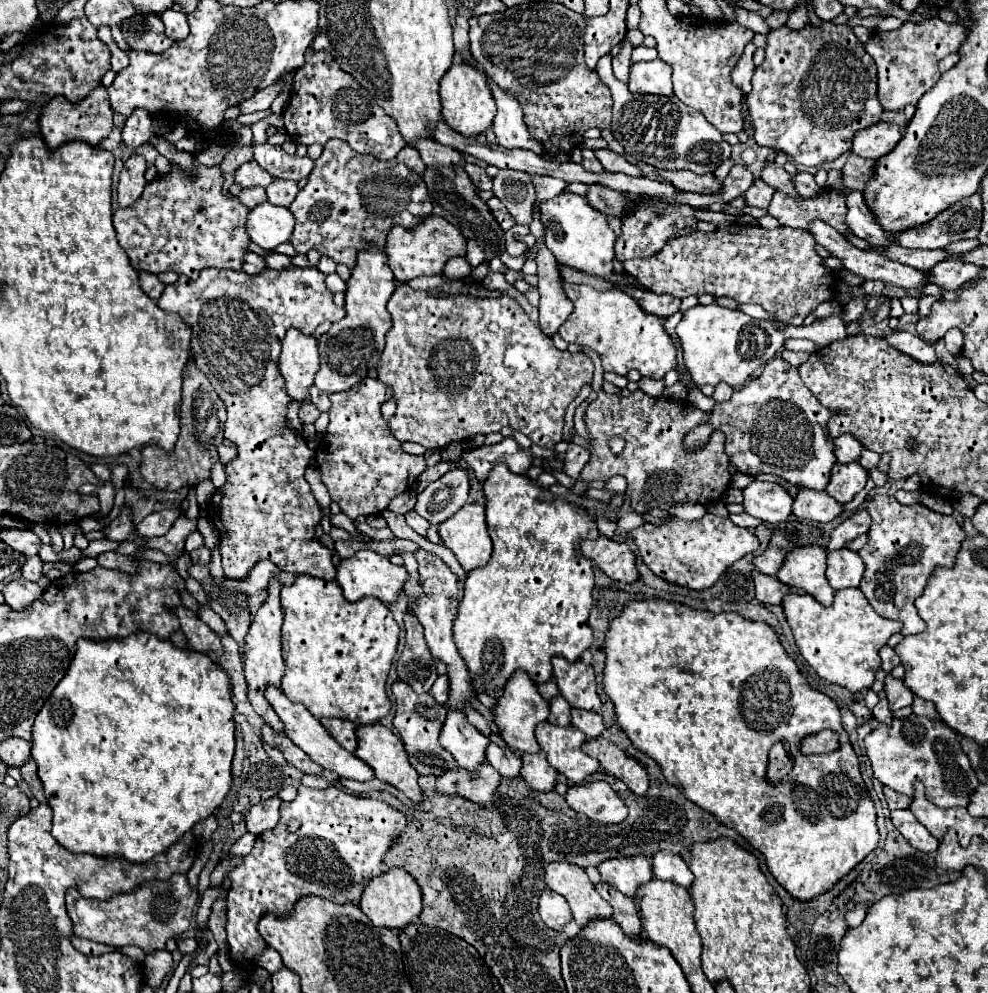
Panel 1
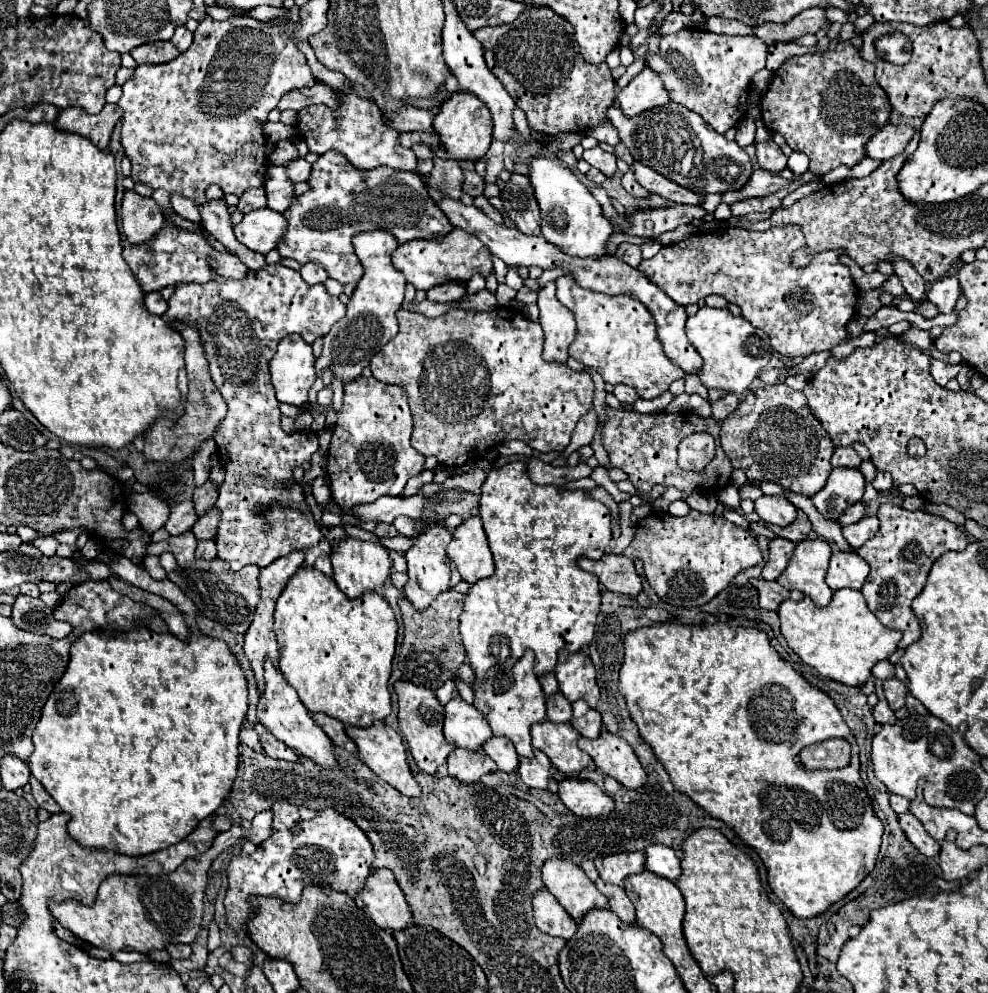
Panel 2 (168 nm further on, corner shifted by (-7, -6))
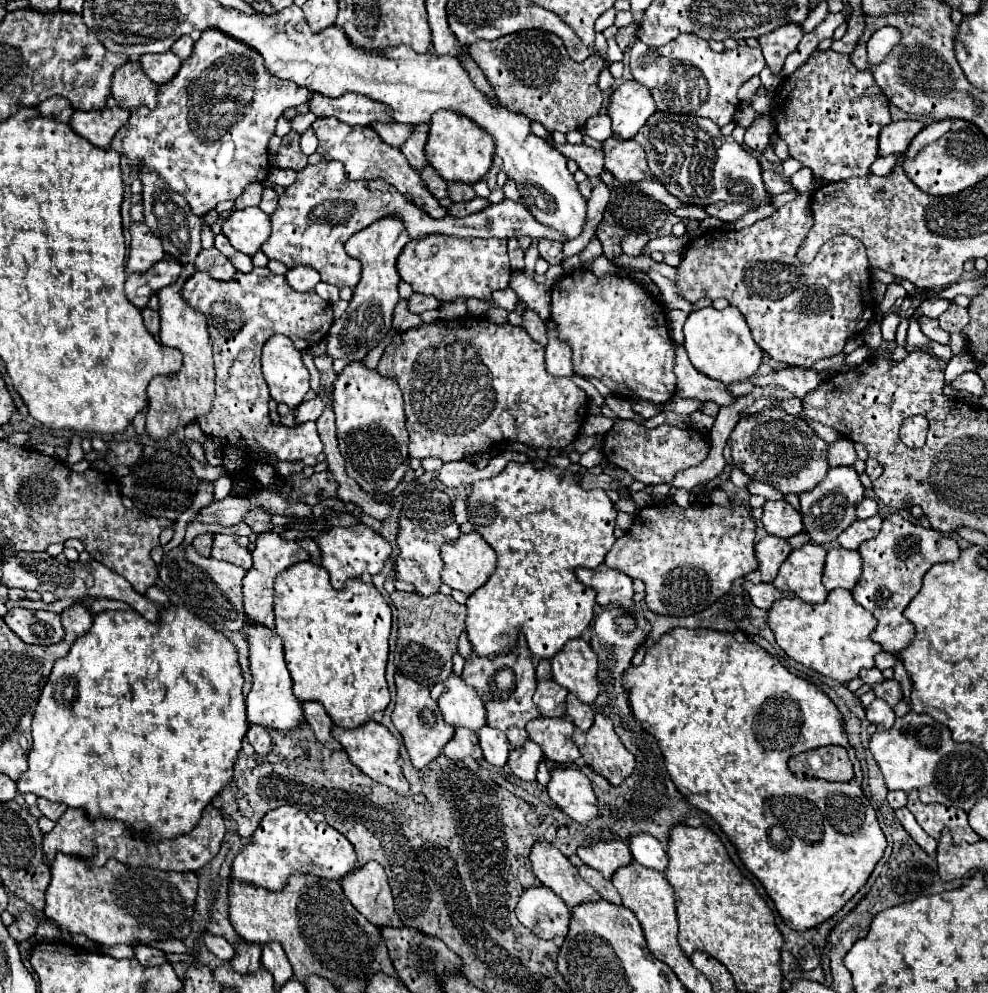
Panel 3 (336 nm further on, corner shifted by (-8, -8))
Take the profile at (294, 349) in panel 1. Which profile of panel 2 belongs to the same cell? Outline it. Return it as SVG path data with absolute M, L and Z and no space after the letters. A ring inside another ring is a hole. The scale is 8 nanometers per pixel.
M299 334L285 336L277 346L275 358L269 362L277 400L293 406L307 404L307 392L317 378L313 366L315 356L311 344L305 344Z

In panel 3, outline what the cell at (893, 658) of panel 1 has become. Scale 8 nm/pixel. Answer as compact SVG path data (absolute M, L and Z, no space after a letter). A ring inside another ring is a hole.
M878 668L862 670L862 672L858 674L858 678L860 678L864 684L876 684L876 682L882 682L882 680L884 680L884 676L882 676L882 672L880 672Z

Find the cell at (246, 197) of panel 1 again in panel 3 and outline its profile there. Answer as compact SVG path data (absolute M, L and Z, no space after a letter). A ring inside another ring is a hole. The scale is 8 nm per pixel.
M254 182L250 186L246 186L246 190L242 192L242 196L238 196L234 200L236 208L250 208L250 206L258 206L260 204L260 196L262 196L262 184Z

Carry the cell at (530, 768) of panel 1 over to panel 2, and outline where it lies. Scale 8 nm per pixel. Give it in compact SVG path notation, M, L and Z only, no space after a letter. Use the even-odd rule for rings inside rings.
M535 750L535 758L521 758L519 760L519 770L521 780L529 786L529 788L541 788L547 790L549 778L551 778L551 760L541 752Z

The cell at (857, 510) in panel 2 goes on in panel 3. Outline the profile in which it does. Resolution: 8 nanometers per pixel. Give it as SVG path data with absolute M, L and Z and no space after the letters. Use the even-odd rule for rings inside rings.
M866 496L860 504L858 504L858 508L856 508L857 519L864 520L866 518L870 518L870 516L874 516L874 514L878 514L878 504L876 504L876 500L874 498L870 498L870 496Z

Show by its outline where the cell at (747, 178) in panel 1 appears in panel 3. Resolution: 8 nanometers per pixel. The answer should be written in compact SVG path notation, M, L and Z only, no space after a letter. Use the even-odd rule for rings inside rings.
M764 170L764 184L766 184L768 192L772 192L772 196L790 190L790 182L782 174L778 174L774 170Z

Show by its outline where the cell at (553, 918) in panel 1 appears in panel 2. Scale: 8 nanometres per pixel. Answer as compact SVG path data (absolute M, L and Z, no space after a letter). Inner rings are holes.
M539 890L533 898L533 918L535 924L549 936L559 936L563 940L573 938L577 924L563 910L557 898L549 890Z

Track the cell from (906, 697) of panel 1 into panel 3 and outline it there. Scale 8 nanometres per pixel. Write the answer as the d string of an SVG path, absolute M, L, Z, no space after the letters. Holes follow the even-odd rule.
M884 680L880 684L874 684L872 690L874 690L874 694L878 698L882 698L892 708L902 700L902 688L900 688L900 684L896 680Z

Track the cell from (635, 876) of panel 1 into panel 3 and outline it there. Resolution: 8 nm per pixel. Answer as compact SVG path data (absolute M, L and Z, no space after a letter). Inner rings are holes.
M602 840L590 846L580 846L576 850L576 854L580 856L580 860L584 864L588 864L590 868L602 872L604 878L612 878L612 874L624 866L632 862L632 854L630 848L624 842L616 842L616 840Z

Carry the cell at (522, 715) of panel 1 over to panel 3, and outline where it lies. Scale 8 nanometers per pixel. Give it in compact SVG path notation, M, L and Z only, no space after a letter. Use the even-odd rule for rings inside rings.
M518 636L518 644L516 644L514 652L484 658L472 650L472 654L466 658L466 664L464 664L462 680L466 684L474 686L478 696L482 698L484 708L486 708L486 724L502 730L514 748L522 746L528 740L528 734L524 730L526 722L540 716L536 704L532 702L532 694L536 690L534 672L536 672L534 658L530 656L530 648L528 648L524 636Z

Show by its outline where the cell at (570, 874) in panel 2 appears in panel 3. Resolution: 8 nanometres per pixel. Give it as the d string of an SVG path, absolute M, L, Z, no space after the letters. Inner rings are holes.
M536 842L530 850L530 864L534 876L550 890L554 890L568 908L578 906L582 900L600 900L598 892L586 884L578 868L550 842Z

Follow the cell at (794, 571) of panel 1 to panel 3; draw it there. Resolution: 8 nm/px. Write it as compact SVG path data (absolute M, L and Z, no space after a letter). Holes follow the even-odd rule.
M808 542L790 552L772 584L782 592L794 592L808 604L824 602L828 596L826 588L822 586L824 558L826 550L814 542Z

